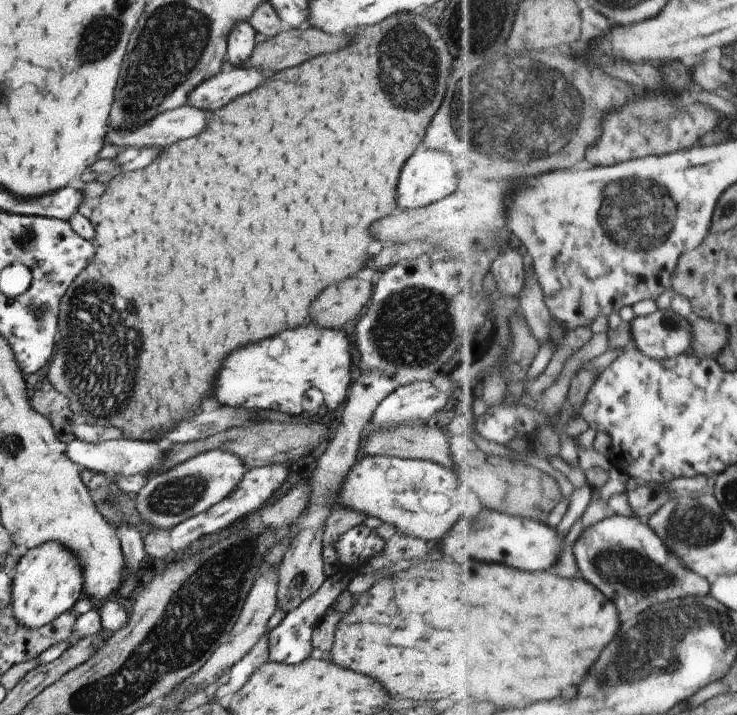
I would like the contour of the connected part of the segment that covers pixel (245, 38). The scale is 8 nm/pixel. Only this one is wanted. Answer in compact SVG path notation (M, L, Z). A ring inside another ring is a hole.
M249 21L234 25L227 36L227 58L231 66L241 68L241 64L252 54L260 37Z

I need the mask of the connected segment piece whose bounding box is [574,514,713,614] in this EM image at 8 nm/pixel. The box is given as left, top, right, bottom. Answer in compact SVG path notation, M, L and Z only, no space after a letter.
M615 514L593 527L585 529L581 540L574 546L574 554L581 566L583 578L586 578L594 586L602 588L602 592L606 592L606 596L610 596L612 600L618 600L618 608L622 612L634 610L636 614L642 614L644 610L648 610L648 608L651 610L664 603L696 595L708 596L712 594L713 584L709 578L690 570L673 549L669 548L666 539L657 533L657 529L647 519L638 516Z

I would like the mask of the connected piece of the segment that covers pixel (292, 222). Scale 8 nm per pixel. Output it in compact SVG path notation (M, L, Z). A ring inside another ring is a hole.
M399 12L392 16L386 17L384 20L373 24L369 27L359 28L357 31L352 31L351 43L348 43L344 48L338 49L331 53L322 53L322 56L312 57L310 60L304 61L300 66L294 66L294 68L284 69L282 72L276 72L274 76L270 76L270 80L266 80L264 84L260 84L256 90L248 92L248 94L242 94L242 96L234 97L226 106L217 108L211 114L210 120L208 120L208 126L202 134L198 136L192 136L188 140L180 140L172 146L164 147L157 157L148 166L133 171L126 171L119 175L113 175L113 178L105 184L104 192L98 200L98 206L93 209L89 219L95 228L94 238L91 240L93 247L95 248L94 258L86 265L86 268L82 269L82 272L73 280L73 283L68 287L66 294L62 296L59 304L58 313L58 330L60 330L60 340L56 342L56 354L54 354L54 360L48 368L47 375L44 379L48 381L52 388L58 392L62 392L64 396L68 396L69 407L73 410L76 418L84 418L87 423L97 424L100 426L115 426L118 427L123 438L130 438L141 441L160 441L163 438L163 434L174 428L174 425L187 416L192 416L192 412L196 412L196 408L200 406L202 398L206 398L212 390L212 380L224 360L226 354L230 354L232 350L236 350L238 346L244 346L248 342L258 342L262 338L270 338L286 328L296 328L298 324L306 324L308 322L308 306L310 302L314 300L314 296L318 296L318 292L322 292L326 286L330 284L336 284L336 282L342 282L344 278L352 276L354 272L358 272L362 268L362 264L368 260L368 244L372 242L372 236L370 236L370 224L378 218L384 218L386 214L394 212L396 210L396 182L398 182L398 174L402 170L402 166L406 164L406 160L412 156L412 152L416 150L416 146L422 142L424 138L424 132L428 128L428 122L432 120L432 116L436 114L436 110L440 108L442 104L442 98L444 98L444 92L446 92L446 80L448 80L448 74L450 74L450 66L452 66L452 56L448 54L446 50L446 42L444 38L440 36L438 28L434 24L428 22L428 18L424 16L418 16L418 14L409 12Z

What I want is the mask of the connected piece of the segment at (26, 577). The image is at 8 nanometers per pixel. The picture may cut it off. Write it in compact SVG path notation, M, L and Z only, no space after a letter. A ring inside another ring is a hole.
M48 541L28 549L18 561L12 583L12 608L19 623L28 628L40 628L63 612L73 610L84 593L84 575L81 560L75 552L58 541Z

